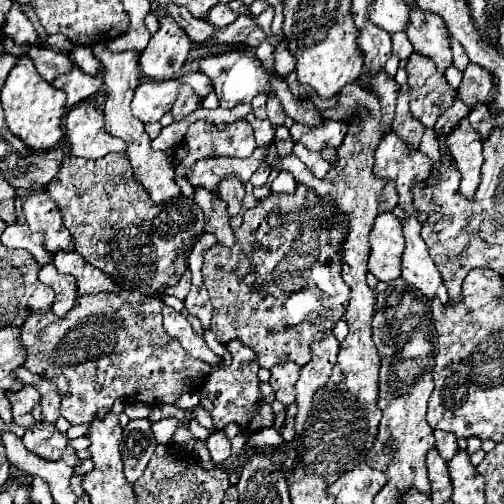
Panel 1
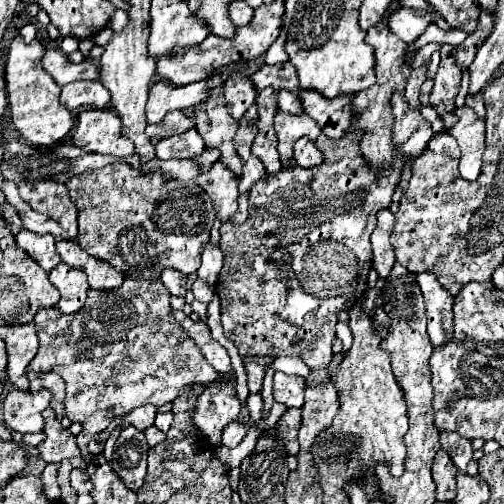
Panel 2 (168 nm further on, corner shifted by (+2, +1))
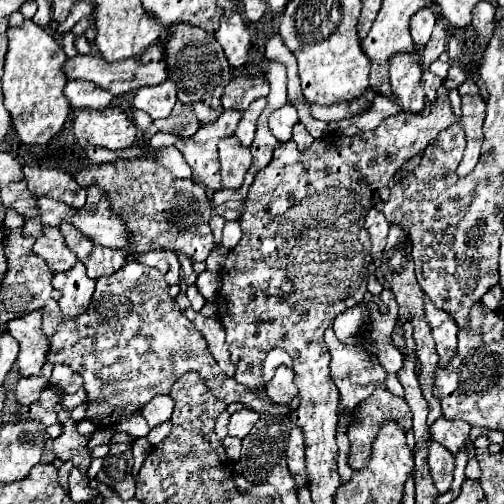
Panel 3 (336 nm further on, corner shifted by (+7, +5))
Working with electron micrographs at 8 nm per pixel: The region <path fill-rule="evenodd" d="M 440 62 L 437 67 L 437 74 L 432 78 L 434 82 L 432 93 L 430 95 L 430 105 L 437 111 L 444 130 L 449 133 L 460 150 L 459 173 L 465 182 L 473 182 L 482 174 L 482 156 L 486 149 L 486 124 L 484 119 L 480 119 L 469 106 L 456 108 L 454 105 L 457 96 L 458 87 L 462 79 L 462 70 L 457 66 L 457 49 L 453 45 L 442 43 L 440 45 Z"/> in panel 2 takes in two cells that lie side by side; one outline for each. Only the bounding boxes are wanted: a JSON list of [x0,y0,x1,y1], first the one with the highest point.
[[430,43,462,130],[446,106,486,182]]

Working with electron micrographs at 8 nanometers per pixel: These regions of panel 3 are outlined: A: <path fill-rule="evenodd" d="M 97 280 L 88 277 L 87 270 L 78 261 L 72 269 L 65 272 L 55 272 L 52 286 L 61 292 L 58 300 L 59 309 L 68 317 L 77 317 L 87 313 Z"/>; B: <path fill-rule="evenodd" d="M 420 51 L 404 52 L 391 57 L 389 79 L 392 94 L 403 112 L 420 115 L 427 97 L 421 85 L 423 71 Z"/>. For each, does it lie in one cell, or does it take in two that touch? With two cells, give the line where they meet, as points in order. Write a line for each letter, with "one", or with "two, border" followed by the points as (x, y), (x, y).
A: one
B: one

